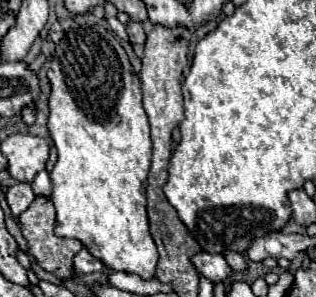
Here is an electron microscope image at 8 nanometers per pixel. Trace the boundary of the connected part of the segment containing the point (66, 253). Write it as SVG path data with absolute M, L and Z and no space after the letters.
M38 195L32 205L20 213L18 217L18 223L20 223L20 229L22 229L22 235L28 243L28 255L32 255L36 259L36 263L48 271L48 273L54 273L56 277L60 279L68 279L74 275L74 271L70 271L70 263L72 263L72 257L82 249L82 243L74 241L74 239L64 239L64 237L56 237L54 235L54 217L56 217L56 211L54 211L54 205L48 197L42 197Z

